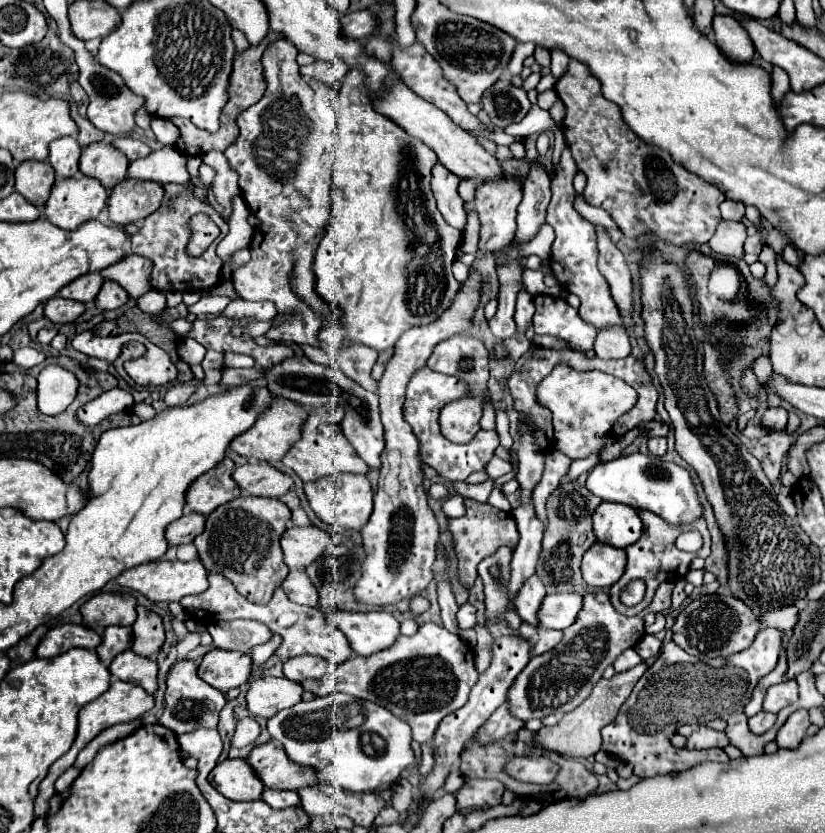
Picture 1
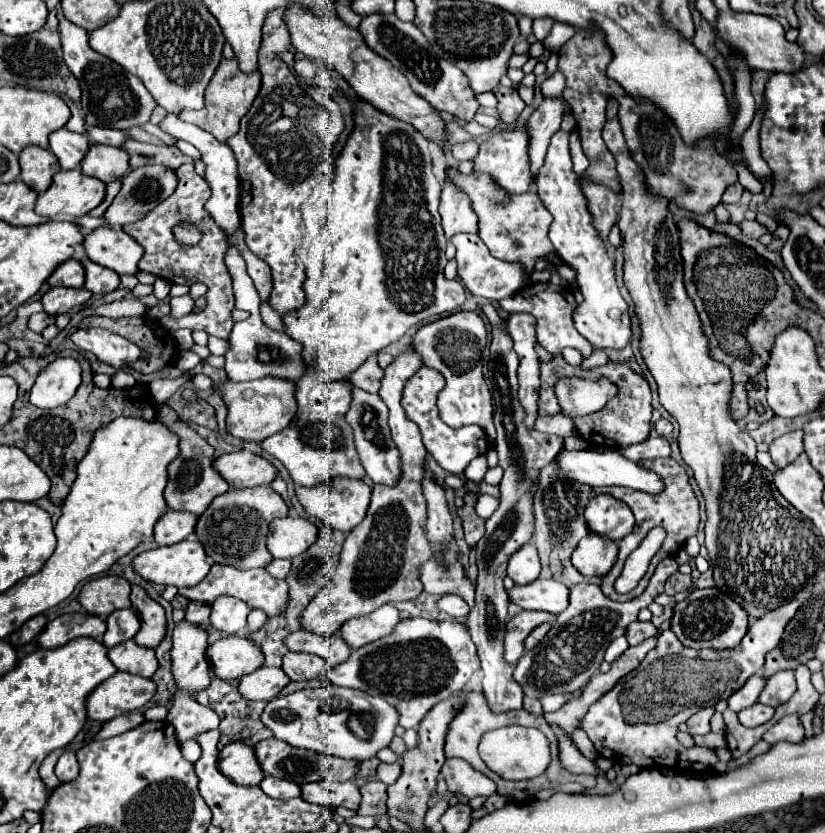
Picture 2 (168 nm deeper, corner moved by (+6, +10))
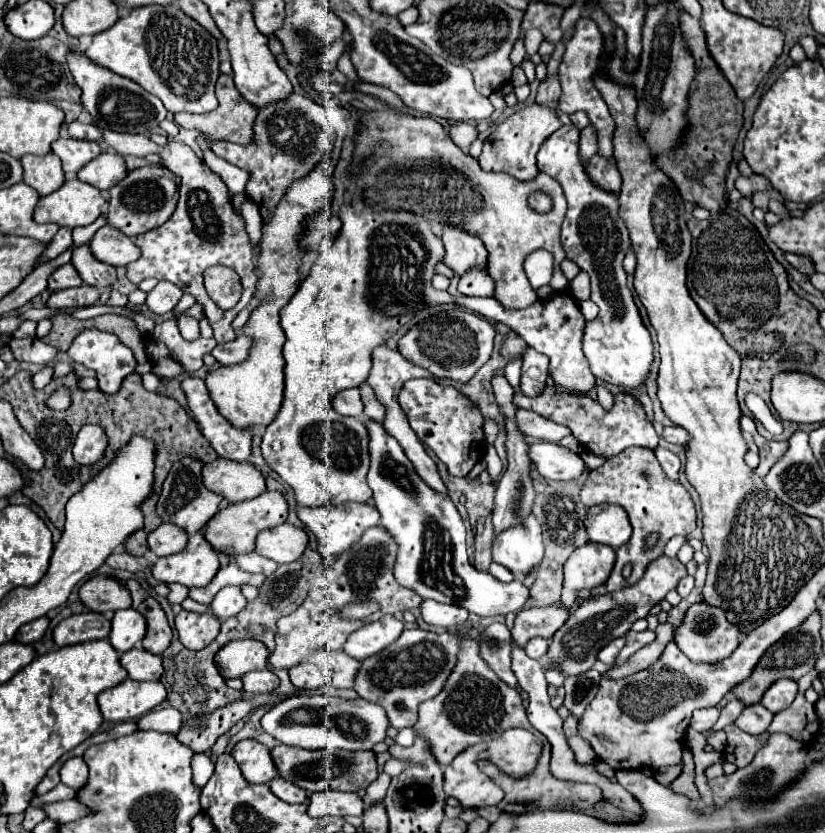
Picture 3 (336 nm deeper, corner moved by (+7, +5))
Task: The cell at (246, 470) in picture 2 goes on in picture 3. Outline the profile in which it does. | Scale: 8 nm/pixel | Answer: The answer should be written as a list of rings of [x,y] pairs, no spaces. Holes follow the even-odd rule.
[[[216,458],[202,468],[204,484],[208,490],[222,494],[228,502],[250,500],[266,490],[262,472],[250,462],[230,462]]]

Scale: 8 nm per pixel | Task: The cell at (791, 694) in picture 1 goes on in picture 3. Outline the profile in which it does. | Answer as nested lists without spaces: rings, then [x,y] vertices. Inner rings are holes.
[[[782,678],[782,680],[774,682],[774,684],[764,692],[760,704],[762,704],[766,710],[770,710],[772,714],[776,714],[776,712],[780,712],[780,710],[784,710],[784,708],[788,708],[788,706],[792,704],[796,692],[798,692],[796,682]]]

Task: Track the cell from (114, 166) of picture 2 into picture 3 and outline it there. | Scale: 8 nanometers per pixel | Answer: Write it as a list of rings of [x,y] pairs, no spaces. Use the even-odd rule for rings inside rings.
[[[100,154],[98,158],[94,158],[94,162],[88,162],[78,172],[78,178],[100,190],[110,190],[126,174],[128,174],[126,162],[120,154]]]

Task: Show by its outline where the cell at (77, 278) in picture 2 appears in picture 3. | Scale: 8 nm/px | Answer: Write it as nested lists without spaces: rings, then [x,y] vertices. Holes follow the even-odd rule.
[[[72,264],[60,266],[48,278],[48,290],[52,290],[52,292],[62,290],[62,288],[76,288],[76,286],[82,286],[82,278],[78,276],[78,272],[74,270]]]

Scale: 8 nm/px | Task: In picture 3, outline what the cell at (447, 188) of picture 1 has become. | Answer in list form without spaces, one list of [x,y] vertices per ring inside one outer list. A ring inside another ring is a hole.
[[[442,226],[442,242],[446,248],[444,262],[460,276],[470,266],[486,266],[486,248],[482,240],[464,226]]]

